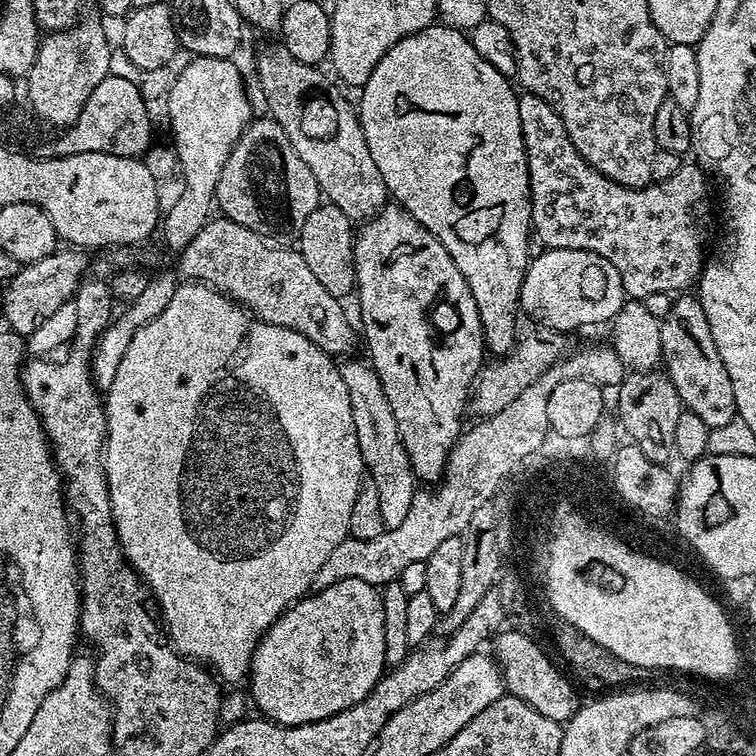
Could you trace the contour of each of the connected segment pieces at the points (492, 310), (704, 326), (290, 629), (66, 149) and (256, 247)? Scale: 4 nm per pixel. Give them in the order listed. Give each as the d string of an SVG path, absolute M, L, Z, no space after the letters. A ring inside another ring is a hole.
M436 22L436 23L433 23L433 25L432 25L432 27L430 27L430 28L424 28L424 29L422 29L422 31L420 31L420 32L419 32L419 33L418 33L418 34L410 34L410 35L409 35L409 36L407 36L407 37L406 37L406 38L402 38L402 42L398 42L398 43L397 43L397 44L396 44L396 45L394 45L394 47L393 47L393 48L392 48L392 49L391 49L391 50L389 50L389 52L387 52L387 53L386 53L386 54L385 54L385 55L384 55L384 56L383 56L383 57L382 57L382 58L381 58L381 59L380 59L380 61L379 61L379 62L378 62L378 66L374 66L374 74L370 74L370 78L369 78L369 79L368 79L368 80L367 80L367 81L366 81L366 83L365 83L365 84L364 84L364 87L363 87L363 89L362 89L362 91L361 91L361 92L360 92L360 93L359 93L359 96L360 96L360 95L361 95L361 96L360 96L360 104L359 104L359 100L358 100L358 115L359 115L359 117L360 117L360 125L361 125L361 126L362 126L362 134L366 134L366 146L370 146L370 154L371 154L371 155L372 155L372 157L374 157L374 163L376 163L376 164L377 164L377 165L378 165L378 170L379 170L379 171L380 171L380 173L381 173L381 174L382 174L382 182L386 182L386 186L387 186L387 187L388 187L388 195L389 195L389 197L391 197L391 199L392 199L392 200L393 200L393 201L395 201L395 203L397 203L397 204L399 204L399 205L400 205L400 207L401 207L401 208L404 208L404 209L405 209L405 210L407 210L407 211L408 211L408 212L409 212L409 213L410 213L410 214L411 214L411 215L412 215L412 216L413 216L413 218L414 218L414 219L415 219L415 220L417 220L417 221L418 221L418 222L419 222L419 224L421 224L421 225L422 225L422 226L426 226L426 230L430 230L430 234L434 234L434 238L438 238L438 242L442 242L442 246L446 246L446 250L447 250L447 251L448 251L448 253L449 253L449 254L450 254L450 258L454 258L454 266L458 266L458 270L459 270L459 271L460 271L460 272L461 272L461 273L462 273L462 274L463 274L463 276L464 276L464 277L465 277L465 278L466 278L466 282L467 282L467 283L468 283L468 285L469 285L469 286L470 286L470 294L474 294L474 302L475 302L475 303L476 303L476 305L477 305L477 306L478 306L478 318L479 318L479 319L480 319L480 325L481 325L481 326L482 326L482 334L483 334L483 335L484 335L484 347L485 347L485 349L487 349L487 351L488 351L488 352L489 352L489 353L491 353L491 355L492 355L492 356L493 356L493 357L496 357L496 358L499 358L499 357L502 357L502 356L507 356L507 355L508 355L508 353L509 353L509 352L511 352L511 351L512 351L512 349L513 349L513 348L515 348L515 347L516 347L516 341L517 341L517 339L518 339L518 333L516 333L516 314L517 314L517 315L518 315L518 305L519 305L519 302L520 302L520 291L521 291L521 290L522 290L522 284L523 284L523 278L524 278L524 275L525 275L525 274L526 274L526 272L527 272L527 268L528 268L528 263L529 263L529 261L530 261L530 253L529 253L529 254L528 254L528 236L529 236L529 240L530 240L530 233L531 233L531 232L532 232L532 203L531 203L531 202L530 202L530 182L529 182L529 181L528 181L528 163L527 163L527 162L526 162L526 150L525 150L525 149L524 149L524 139L523 139L523 138L522 138L522 122L518 122L518 92L517 92L517 89L515 89L515 90L514 90L514 89L512 89L512 83L513 83L513 81L512 81L512 80L511 80L511 79L509 79L509 77L507 77L507 76L503 76L503 75L502 75L502 74L500 74L500 73L499 73L499 72L498 72L498 70L496 70L496 69L495 69L495 68L494 68L494 66L490 66L490 63L489 63L489 62L486 62L486 61L484 61L484 60L483 60L483 59L482 59L482 58L481 58L481 57L480 57L480 56L479 56L479 54L478 54L478 52L477 52L477 50L474 50L474 46L472 46L472 45L471 45L471 42L470 42L470 40L469 40L469 37L468 37L468 36L467 36L467 35L465 35L465 33L464 33L464 32L463 32L463 31L461 31L461 29L459 29L459 28L449 28L449 27L447 27L447 26L445 26L445 25L444 25L444 24L443 24L443 23L440 23L440 22Z
M684 294L672 304L668 313L663 313L660 321L662 330L662 364L678 390L681 405L687 411L702 418L706 426L717 428L737 419L734 386L718 346L714 346L714 334L710 334L710 322L706 322L706 310L702 310L695 295Z
M346 578L342 582L334 582L334 586L326 586L326 590L321 592L313 591L304 597L303 600L296 601L282 613L266 630L266 634L258 642L256 649L252 651L252 666L250 669L250 681L252 680L252 692L250 700L261 717L274 721L276 724L289 724L298 726L299 724L313 724L322 718L330 718L366 698L376 688L376 683L386 672L384 655L386 654L386 642L382 638L382 598L377 585L370 582L362 582L362 578Z
M108 75L94 88L81 114L71 127L58 137L47 139L46 152L52 157L69 157L82 153L106 153L122 157L143 157L151 149L152 120L147 99L134 81Z
M212 218L179 253L180 272L183 279L197 284L206 284L217 292L235 300L251 312L256 319L286 326L314 342L329 356L344 358L356 348L358 332L348 321L341 301L329 294L314 278L306 258L295 247L271 248L269 241L238 222ZM348 352L348 353L347 353Z

